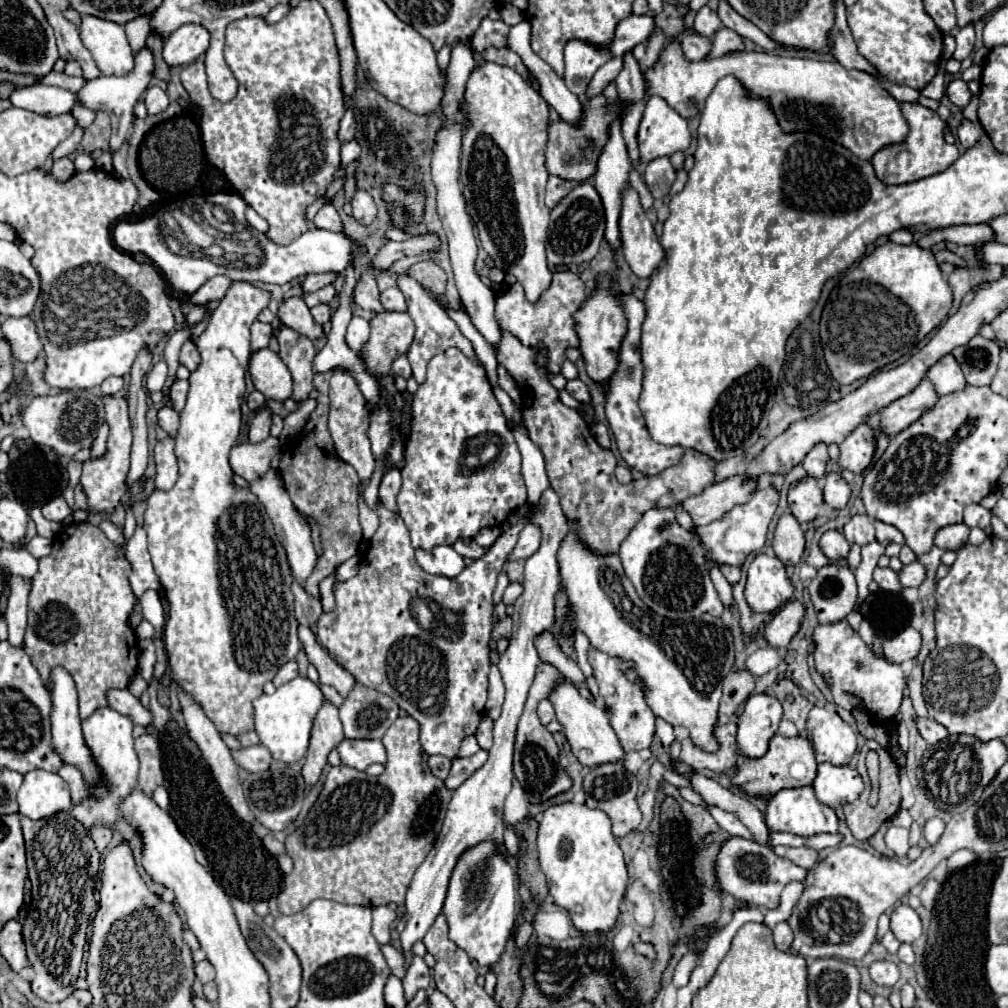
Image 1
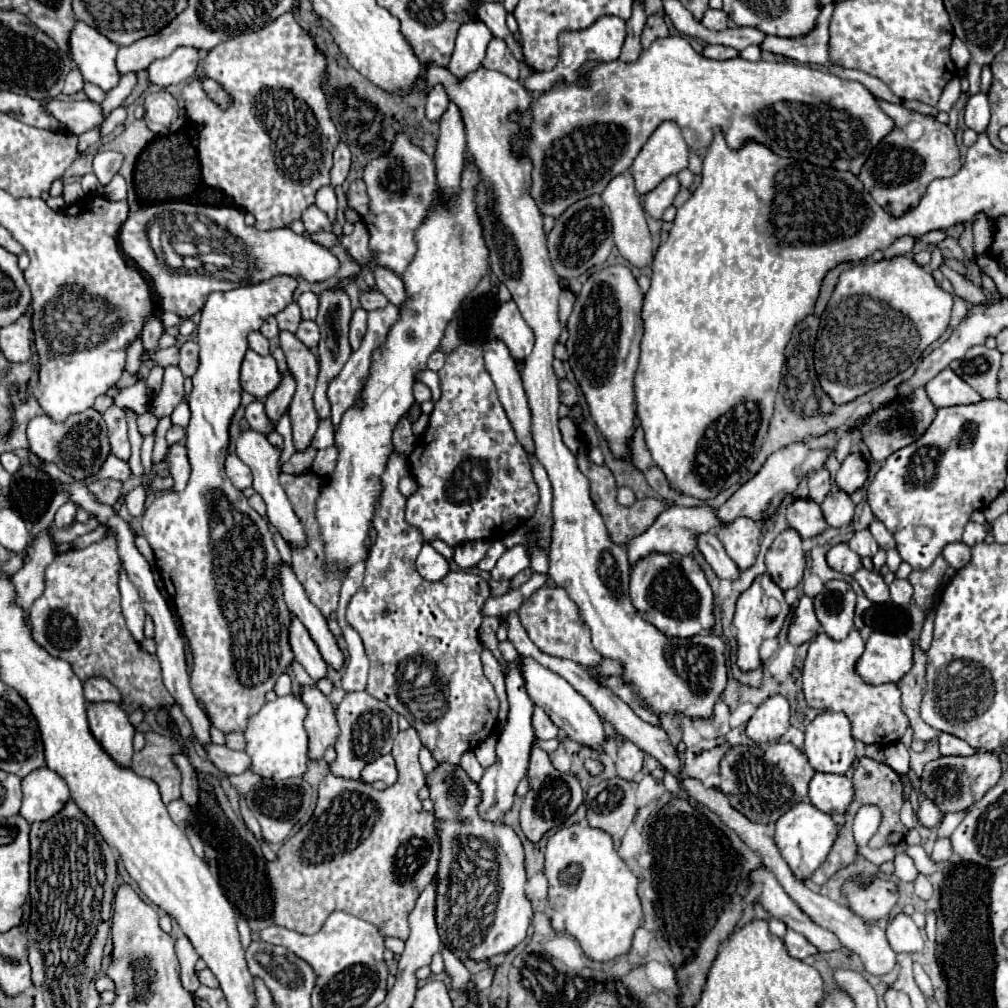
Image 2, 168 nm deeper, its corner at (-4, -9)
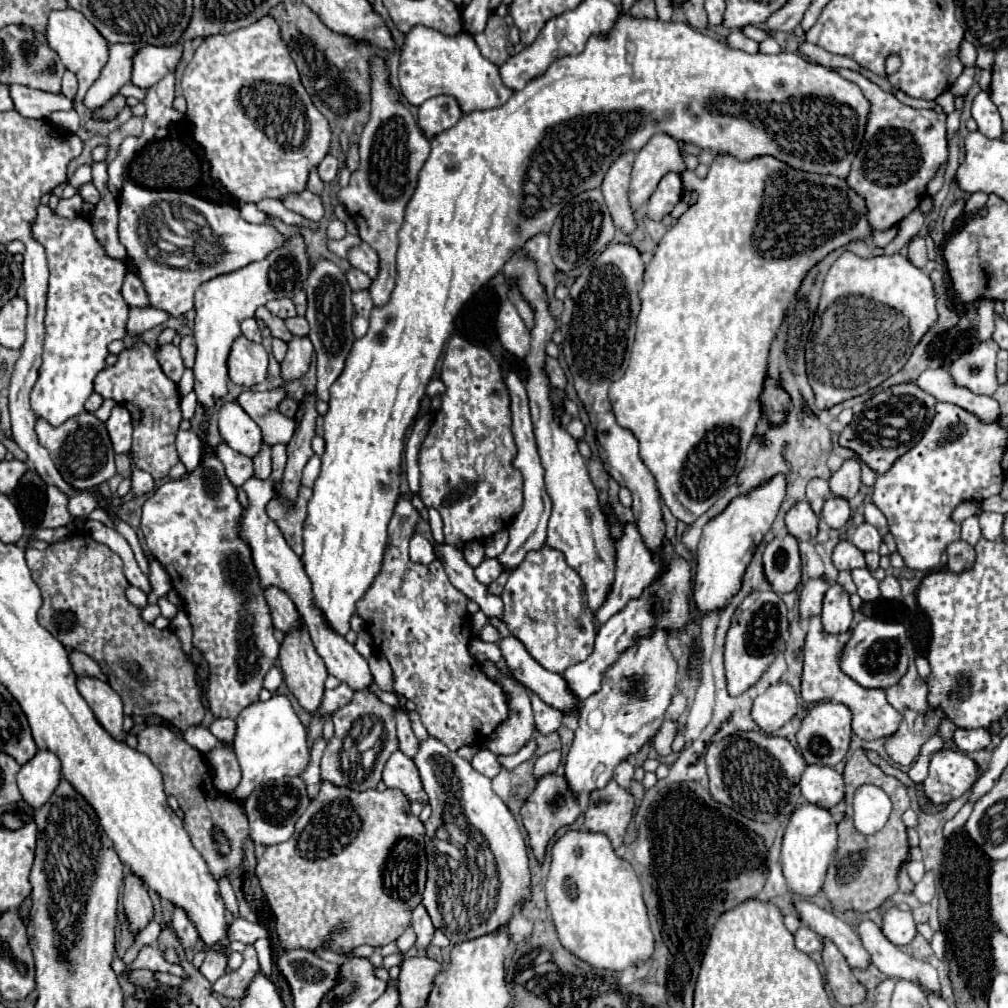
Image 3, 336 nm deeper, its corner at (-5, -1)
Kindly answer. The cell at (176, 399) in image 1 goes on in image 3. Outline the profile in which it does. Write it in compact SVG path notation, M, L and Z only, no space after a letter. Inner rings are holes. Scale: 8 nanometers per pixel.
M173 344L161 346L157 352L157 360L159 360L159 364L161 364L161 368L169 380L173 380L173 382L181 380L185 366L183 366L183 358L179 354L179 348L175 348Z

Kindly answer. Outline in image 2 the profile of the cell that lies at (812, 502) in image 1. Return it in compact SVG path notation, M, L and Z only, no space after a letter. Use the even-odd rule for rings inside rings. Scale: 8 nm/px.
M794 500L788 506L786 518L788 518L790 528L794 528L802 540L814 538L828 528L828 524L824 522L820 506L812 500Z

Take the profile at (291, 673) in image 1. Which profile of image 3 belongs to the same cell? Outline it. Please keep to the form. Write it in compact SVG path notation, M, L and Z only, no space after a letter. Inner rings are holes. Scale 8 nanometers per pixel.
M273 666L273 668L269 670L269 674L265 676L265 682L263 682L263 686L265 686L267 690L275 692L275 690L281 686L281 682L283 682L283 674L281 674L281 670L279 670L277 666Z

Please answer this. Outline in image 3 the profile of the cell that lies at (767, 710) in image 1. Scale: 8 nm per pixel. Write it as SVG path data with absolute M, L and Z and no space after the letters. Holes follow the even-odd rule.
M779 682L769 686L753 702L751 716L765 734L777 732L797 712L797 694L791 684Z

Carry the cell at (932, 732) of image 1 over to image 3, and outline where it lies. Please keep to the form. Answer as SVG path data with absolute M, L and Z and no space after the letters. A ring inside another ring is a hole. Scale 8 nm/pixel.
M957 728L953 734L953 742L957 744L957 748L961 752L975 752L975 750L983 750L991 744L991 734L983 728L977 728L977 730Z

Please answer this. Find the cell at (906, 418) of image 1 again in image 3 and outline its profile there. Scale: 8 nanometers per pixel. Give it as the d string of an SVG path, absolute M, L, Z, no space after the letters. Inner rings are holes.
M905 382L899 386L891 386L867 400L865 408L855 414L847 428L841 432L839 444L855 450L869 468L881 474L887 472L899 456L903 456L921 440L921 436L929 428L929 422L933 420L933 414L935 398L923 392L917 384Z

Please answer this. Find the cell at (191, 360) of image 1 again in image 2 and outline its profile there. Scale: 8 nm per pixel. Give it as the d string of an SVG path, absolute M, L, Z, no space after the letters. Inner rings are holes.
M188 342L180 346L180 370L184 376L194 376L198 368L198 348L188 348Z

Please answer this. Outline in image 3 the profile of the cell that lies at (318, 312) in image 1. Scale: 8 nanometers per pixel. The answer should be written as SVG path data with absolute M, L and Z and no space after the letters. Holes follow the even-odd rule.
M301 316L287 318L285 324L287 324L287 328L291 330L293 336L309 336L309 324L307 324L305 318L301 318Z

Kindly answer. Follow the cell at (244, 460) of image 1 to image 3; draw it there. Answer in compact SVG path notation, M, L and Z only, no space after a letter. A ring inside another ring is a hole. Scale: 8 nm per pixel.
M227 444L217 446L217 456L223 462L225 472L227 472L229 480L233 482L233 486L239 488L253 476L253 460L249 456L243 456L243 454L235 452Z

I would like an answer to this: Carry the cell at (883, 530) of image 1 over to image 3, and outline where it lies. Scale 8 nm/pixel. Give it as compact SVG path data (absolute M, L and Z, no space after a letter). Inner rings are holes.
M867 504L865 506L865 522L873 524L881 536L887 536L889 534L889 524L887 524L887 518L883 516L883 512L875 506L875 504Z

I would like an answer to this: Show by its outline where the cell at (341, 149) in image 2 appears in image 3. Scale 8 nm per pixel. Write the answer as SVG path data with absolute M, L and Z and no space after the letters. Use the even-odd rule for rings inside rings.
M327 154L323 158L323 162L319 164L319 176L321 176L321 180L323 182L331 182L331 180L335 180L337 172L339 172L339 160L335 156Z

